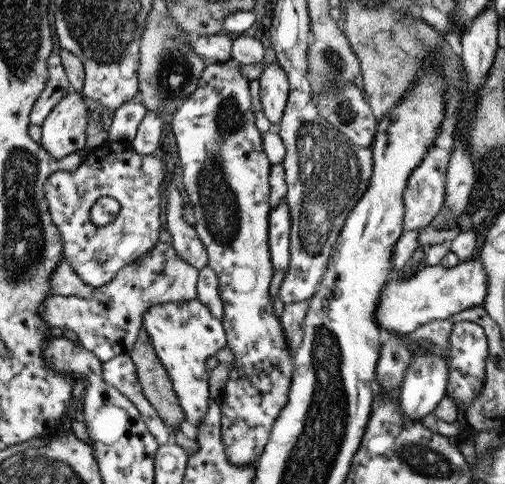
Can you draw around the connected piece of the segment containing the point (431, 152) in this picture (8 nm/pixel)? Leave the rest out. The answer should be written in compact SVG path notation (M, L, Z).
M433 144L427 150L423 162L411 171L403 191L403 228L405 231L419 231L427 226L435 215L441 212L444 206L444 198L446 197L446 172L449 161L451 161L451 152Z

